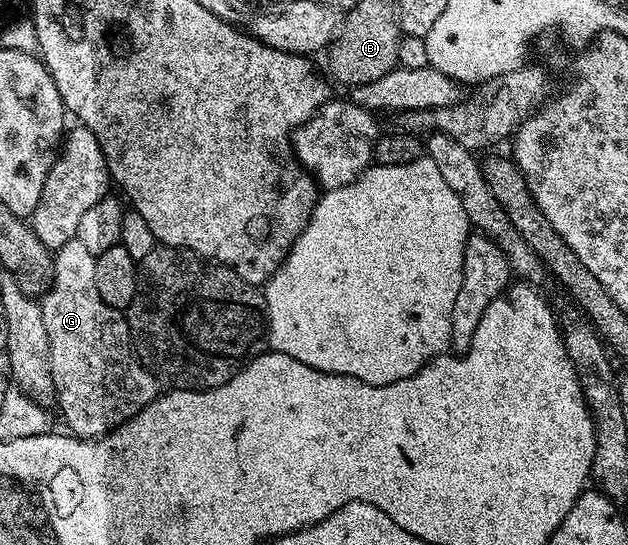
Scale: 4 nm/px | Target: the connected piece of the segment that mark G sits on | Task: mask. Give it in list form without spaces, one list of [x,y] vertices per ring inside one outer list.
[[[75,240],[55,250],[53,256],[52,285],[39,298],[42,319],[46,323],[46,336],[50,338],[50,371],[56,392],[54,403],[64,412],[67,432],[81,439],[105,436],[134,415],[141,413],[158,396],[158,382],[141,365],[128,334],[128,318],[121,310],[110,307],[98,295],[94,283],[96,254]]]

